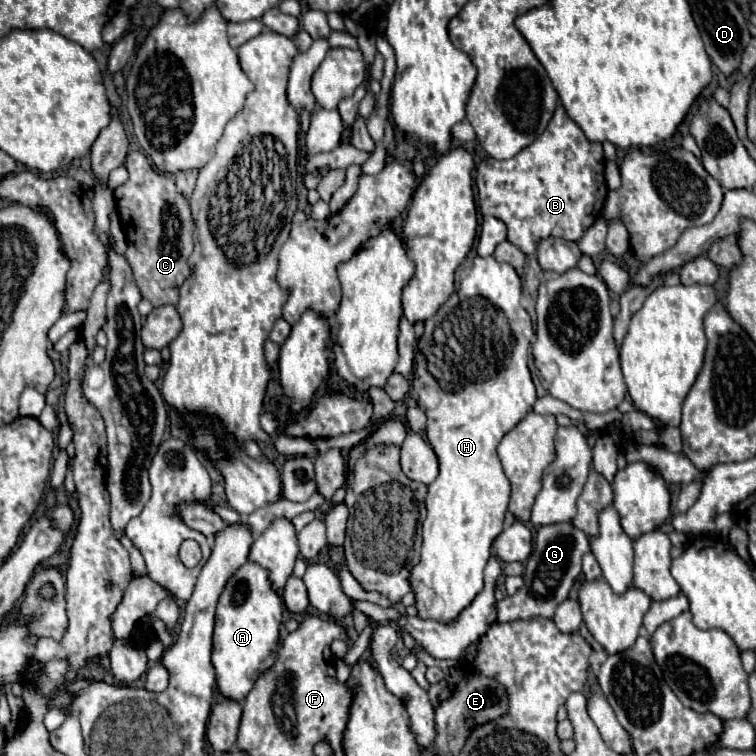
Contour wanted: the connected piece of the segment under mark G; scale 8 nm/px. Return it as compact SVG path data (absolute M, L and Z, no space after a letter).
M572 522L542 526L536 534L532 556L526 562L524 570L524 586L514 594L506 596L498 602L498 620L496 622L512 622L512 620L532 620L532 618L552 618L556 608L568 598L568 592L578 578L582 568L582 556L590 550L590 542L584 532L576 530Z

